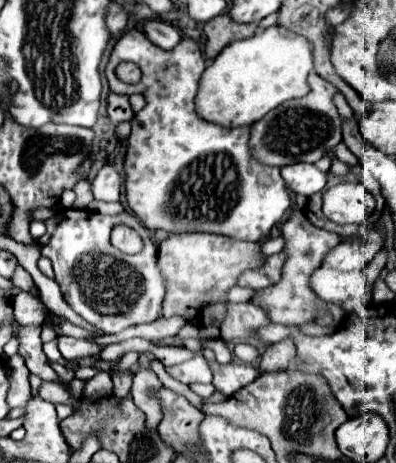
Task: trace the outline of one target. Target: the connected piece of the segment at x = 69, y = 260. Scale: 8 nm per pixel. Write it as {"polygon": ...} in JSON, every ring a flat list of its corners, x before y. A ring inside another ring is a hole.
{"polygon":[[72,208,60,210,54,218,46,220,46,226,46,234,38,240,42,256,52,260,64,300,86,322,104,334,118,334,124,328,148,324,160,316,168,286,162,270,158,270,158,250,150,238,150,230,136,216,128,212,104,216,92,210],[116,224,126,224,142,236,144,250,140,254,128,256,110,244,110,230]]}

